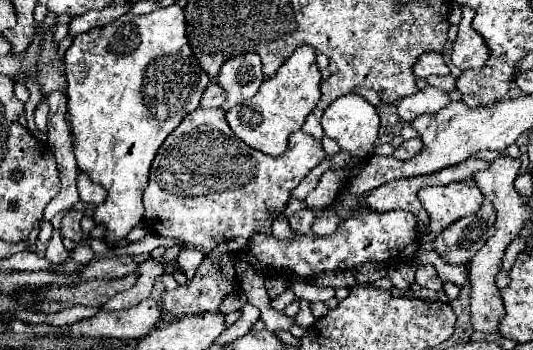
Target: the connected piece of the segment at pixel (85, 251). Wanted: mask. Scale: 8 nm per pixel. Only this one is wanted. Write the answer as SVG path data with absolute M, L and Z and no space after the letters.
M82 240L76 248L74 248L74 252L72 252L72 258L80 264L80 266L84 266L86 262L90 262L92 258L94 258L94 252L92 252L92 248L86 244L88 240Z

